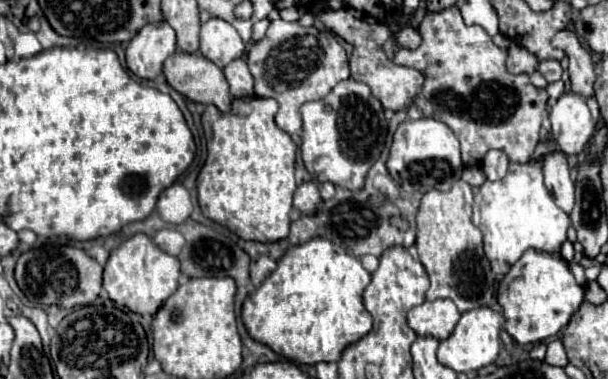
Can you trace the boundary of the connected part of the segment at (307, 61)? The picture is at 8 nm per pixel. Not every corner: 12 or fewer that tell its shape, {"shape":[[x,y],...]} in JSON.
{"shape":[[276,19],[248,51],[254,93],[276,125],[350,77],[330,31]]}

